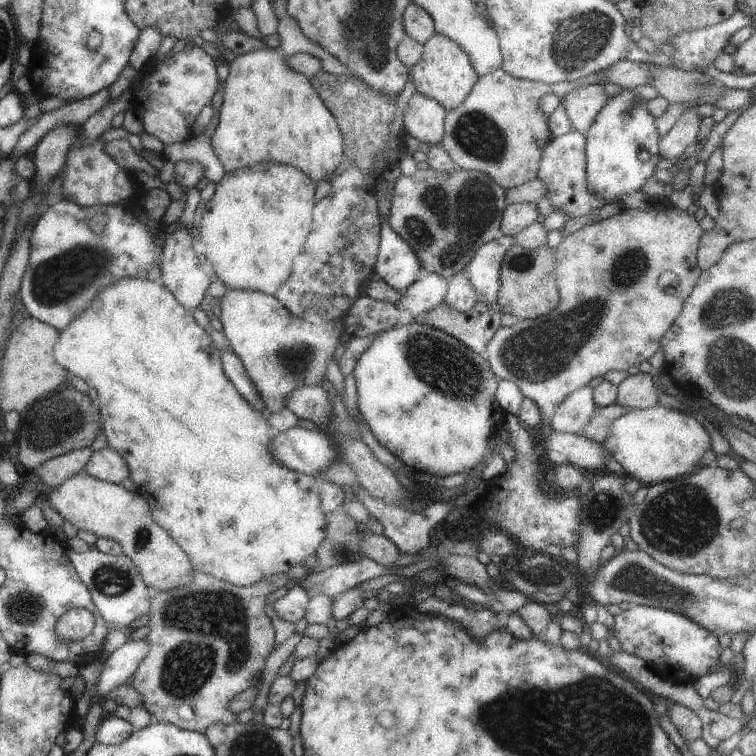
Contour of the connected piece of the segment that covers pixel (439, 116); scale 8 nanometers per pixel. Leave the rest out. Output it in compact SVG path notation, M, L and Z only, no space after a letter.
M417 93L411 95L406 106L402 118L402 133L431 146L439 144L447 111L432 98Z

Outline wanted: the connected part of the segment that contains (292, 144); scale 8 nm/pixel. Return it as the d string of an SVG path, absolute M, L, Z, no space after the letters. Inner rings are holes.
M259 48L243 53L242 55L237 55L235 60L228 64L229 73L227 74L227 78L224 80L224 84L221 84L223 85L224 90L221 106L218 110L219 119L217 125L215 126L215 130L213 130L213 134L210 136L211 148L219 162L222 164L225 173L234 171L235 169L241 167L255 165L259 162L277 162L302 172L311 181L311 184L314 187L323 181L327 181L329 183L331 182L330 179L332 178L335 169L341 162L342 138L340 130L338 129L335 117L327 110L323 101L321 101L316 95L316 92L312 89L308 78L289 69L282 56L283 54L279 54L278 48Z

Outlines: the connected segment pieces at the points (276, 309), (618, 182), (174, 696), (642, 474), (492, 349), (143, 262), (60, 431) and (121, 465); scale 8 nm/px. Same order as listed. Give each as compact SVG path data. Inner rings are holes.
M226 289L217 303L226 346L237 355L268 414L285 407L286 396L292 390L317 385L324 378L325 365L332 358L335 346L344 339L338 319L311 324L308 320L294 317L267 293Z
M621 89L616 96L608 98L584 132L586 185L605 202L615 202L618 196L637 192L653 175L660 160L657 144L660 136L656 132L654 117L647 110L647 100L632 89Z
M194 571L191 582L168 591L156 592L150 598L147 609L147 613L149 614L149 619L146 623L147 634L143 638L147 641L148 651L143 657L143 660L137 665L137 668L135 668L130 686L135 689L136 693L139 693L142 707L153 717L155 722L169 723L177 728L198 733L204 733L209 725L215 723L229 724L235 722L236 716L228 709L228 702L237 693L259 684L259 676L261 676L265 658L273 650L273 627L271 626L271 620L265 615L263 608L265 608L267 594L277 589L282 584L282 581L283 578L273 574L247 586L232 585L231 583L213 578L211 575Z
M659 404L623 413L609 424L608 432L610 436L604 442L604 446L611 451L610 456L615 458L615 462L623 468L626 476L636 479L641 486L670 481L690 474L699 468L699 459L710 449L709 435L701 425L700 418Z
M664 198L658 205L650 206L647 209L628 208L622 209L618 214L601 219L598 222L591 222L581 226L575 232L562 237L554 248L555 268L554 281L558 292L557 306L547 313L543 318L537 319L520 319L511 326L500 326L489 338L487 344L481 352L482 357L488 362L491 372L501 380L513 381L519 389L523 397L532 400L537 405L540 422L535 428L535 442L537 443L540 453L544 455L543 440L552 431L550 427L550 418L553 416L555 407L574 390L588 384L588 382L601 376L610 370L624 370L629 366L638 366L641 362L649 361L651 356L657 352L660 347L660 338L662 334L669 328L669 325L675 320L675 317L680 313L683 301L688 297L693 286L695 286L697 277L700 275L700 270L696 265L696 248L698 238L701 236L702 228L695 221L693 216L685 211L667 203Z
M63 198L53 202L36 218L31 229L30 251L17 294L23 305L22 314L60 331L90 305L91 299L102 288L117 279L125 277L159 283L160 252L165 233L160 220L137 220L128 205L121 206L117 203L82 207Z
M71 388L53 391L28 406L20 415L15 433L17 441L17 460L33 470L49 459L66 452L90 445L100 429L100 414L87 396Z
M109 447L93 451L82 471L90 477L113 484L128 476L128 468L123 457Z

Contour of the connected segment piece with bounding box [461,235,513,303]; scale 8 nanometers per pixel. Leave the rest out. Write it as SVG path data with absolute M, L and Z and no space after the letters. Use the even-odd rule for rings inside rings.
M501 235L482 244L462 268L466 279L476 292L476 300L495 303L499 287L500 266L505 252L513 244L509 235Z

